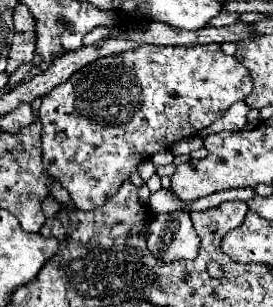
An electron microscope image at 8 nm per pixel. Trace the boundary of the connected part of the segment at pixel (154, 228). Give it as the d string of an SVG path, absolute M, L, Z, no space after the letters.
M172 212L152 218L148 230L148 250L162 264L194 260L198 254L198 236L194 232L190 214Z

